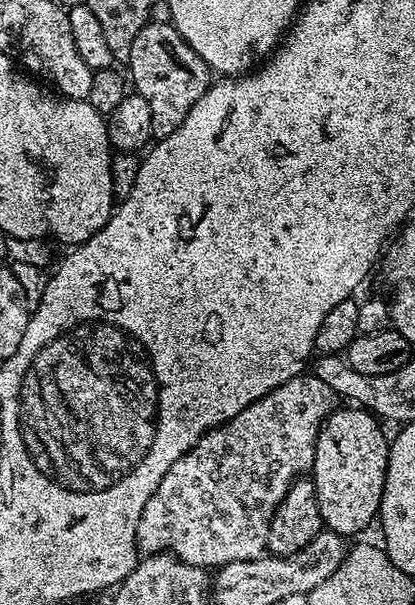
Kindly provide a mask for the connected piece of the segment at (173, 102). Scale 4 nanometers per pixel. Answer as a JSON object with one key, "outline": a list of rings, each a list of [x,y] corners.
{"outline":[[[145,24],[132,38],[132,50],[128,61],[128,80],[133,91],[148,102],[152,109],[152,137],[161,138],[172,134],[188,118],[188,110],[196,106],[198,99],[206,93],[212,83],[212,73],[205,62],[184,42],[173,24]]]}

